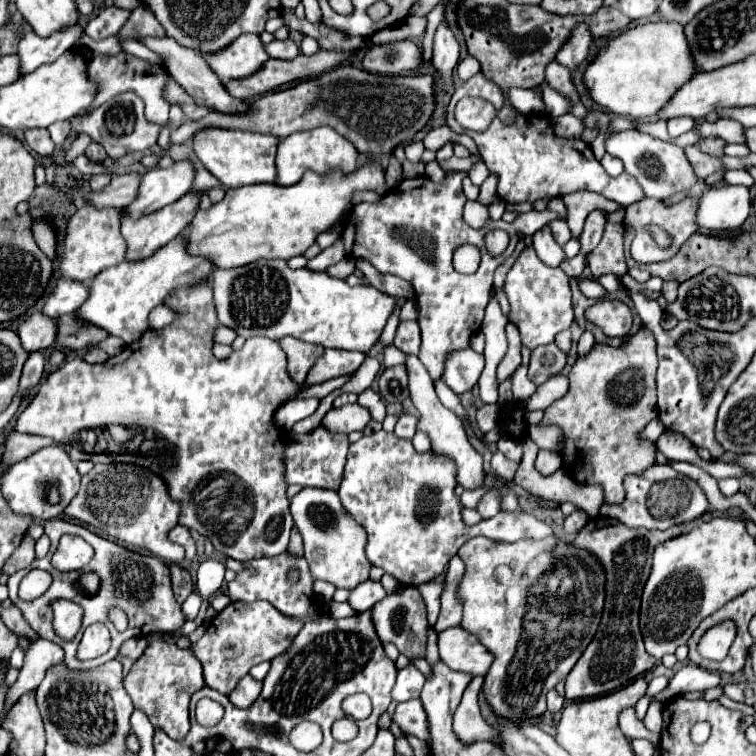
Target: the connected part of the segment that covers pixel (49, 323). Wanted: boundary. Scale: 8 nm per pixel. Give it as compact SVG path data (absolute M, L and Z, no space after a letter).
M33 311L27 319L19 319L21 343L25 349L49 349L55 343L55 319L47 319L47 315Z

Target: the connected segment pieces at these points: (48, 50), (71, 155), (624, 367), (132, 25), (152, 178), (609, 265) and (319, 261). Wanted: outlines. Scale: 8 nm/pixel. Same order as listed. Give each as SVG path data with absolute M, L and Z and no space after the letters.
M75 23L73 27L63 27L63 31L55 31L55 35L49 35L47 39L35 35L35 31L29 31L21 37L19 43L19 57L21 57L21 73L31 73L39 65L55 61L63 51L71 49L75 43L79 43L83 35L83 27Z
M79 135L79 137L73 141L73 145L69 147L69 151L65 153L65 161L67 161L67 163L73 163L73 159L75 159L77 155L81 155L81 153L87 149L89 143L91 143L91 137L89 137L89 135Z
M641 329L637 335L623 341L623 347L595 343L587 355L579 355L569 371L569 391L563 399L545 409L539 425L557 425L563 431L563 469L579 485L601 485L603 503L621 503L625 489L625 475L639 475L655 465L657 443L643 439L641 431L649 421L657 417L655 407L655 371L657 351L655 335L649 329Z
M139 5L131 17L127 19L127 23L121 27L119 31L121 37L163 37L165 31L159 25L159 21L155 19L155 15L151 15L151 9L147 9L145 5Z
M191 159L175 161L169 169L149 169L143 175L143 183L139 189L137 199L125 209L133 217L157 211L173 201L177 201L181 195L185 195L195 179L195 165Z
M607 223L599 247L587 257L589 269L594 277L606 273L621 277L627 271L623 255L623 231L625 227L621 223Z
M339 239L337 243L333 243L331 247L327 247L325 251L321 251L317 257L309 259L307 261L307 269L313 269L313 271L325 271L329 265L335 265L343 259L343 241Z

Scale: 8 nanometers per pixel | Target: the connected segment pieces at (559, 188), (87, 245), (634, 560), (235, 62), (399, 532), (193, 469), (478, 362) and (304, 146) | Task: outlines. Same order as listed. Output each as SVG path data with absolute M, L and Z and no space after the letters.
M475 75L469 81L461 83L461 87L453 93L451 103L447 107L447 125L455 131L455 133L467 133L469 137L475 139L477 149L487 165L489 171L499 175L499 185L497 185L497 193L505 203L535 203L537 199L543 199L547 195L565 195L565 193L573 193L579 189L585 191L595 191L601 193L607 199L613 199L617 203L621 203L623 207L641 200L645 194L643 189L639 187L639 183L627 175L621 173L617 177L611 177L603 171L601 163L595 161L591 147L579 139L559 139L553 135L553 123L549 119L549 115L545 117L523 117L517 115L515 123L505 125L499 121L499 117L495 117L489 125L487 131L477 133L477 131L469 131L465 127L461 127L455 119L455 105L459 99L463 97L481 97L485 101L489 101L495 109L501 107L503 103L503 95L499 91L499 87L495 87L495 83L491 83L489 79L483 79L483 75Z
M83 205L81 209L77 209L67 227L63 259L59 261L61 273L73 281L89 285L99 271L123 263L125 259L127 259L127 243L119 231L119 211L113 207L97 209L93 205Z
M593 517L577 533L571 545L591 551L591 555L599 559L605 571L605 607L593 643L587 645L587 649L567 675L565 697L569 701L611 693L619 687L629 685L633 679L637 679L637 675L655 667L657 661L647 655L639 629L639 595L643 593L643 583L647 583L647 575L651 573L653 549L659 543L681 535L683 531L685 523L673 525L665 531L647 531L623 527L617 519Z
M245 33L223 51L215 51L215 55L203 55L203 59L219 75L219 79L231 81L255 73L269 59L269 55L265 53L259 35Z
M377 431L375 435L363 435L359 441L351 443L343 481L337 493L349 515L367 531L367 559L373 565L381 567L385 573L393 575L401 585L419 587L433 581L445 571L449 559L457 553L457 549L477 535L485 535L495 541L519 541L523 537L545 539L555 535L555 531L547 523L535 519L529 513L497 513L493 519L485 519L469 527L461 521L461 503L453 491L455 465L449 459L435 459L429 451L425 455L419 455L415 453L411 441L397 439L393 433Z
M201 283L195 285L195 287L189 287L189 289L181 289L181 291L175 291L175 295L171 295L167 299L167 305L171 309L175 309L179 313L179 319L175 323L171 323L169 327L163 327L159 331L147 331L141 339L139 339L139 347L135 343L135 351L131 347L123 347L123 351L115 357L111 357L109 361L101 363L101 365L89 365L87 361L83 359L71 359L67 363L63 363L57 371L53 371L45 383L39 387L37 395L33 397L33 401L21 411L21 415L17 417L17 423L15 423L15 429L21 431L21 433L33 433L33 435L47 435L51 439L57 441L57 445L63 445L65 443L65 449L67 453L71 455L71 459L77 463L81 459L91 459L91 453L83 451L81 445L79 445L79 433L85 431L85 429L97 429L97 427L107 427L107 425L123 425L123 427L129 427L129 429L151 429L155 433L155 437L159 441L165 441L165 451L161 453L129 453L129 457L135 459L137 465L141 467L147 467L151 469L153 473L161 475L165 481L167 481L167 487L169 487L169 495L171 499L179 501L181 503L181 517L179 517L179 523L189 527L189 529L195 529L199 531L201 535L205 535L213 547L221 553L225 553L227 557L233 557L237 561L247 561L247 559L255 559L255 557L273 557L273 555L279 555L281 551L287 549L287 543L289 543L289 531L293 527L293 517L289 513L289 499L285 495L285 489L287 489L287 483L283 479L283 449L285 449L285 443L287 443L287 435L283 433L283 429L275 427L273 423L273 413L277 411L279 405L283 405L285 401L289 401L303 385L297 385L291 381L291 377L287 375L287 363L285 363L285 353L283 349L279 347L277 341L271 341L267 337L251 337L245 341L245 345L235 351L231 357L219 361L213 357L211 353L211 345L213 345L213 329L219 325L217 323L217 315L215 315L215 305L213 305L213 291L211 291L211 285L207 283Z
M473 349L455 351L447 357L443 379L451 391L461 395L477 385L483 367L485 367L485 359L481 353L475 353Z
M317 127L315 131L299 131L279 141L279 149L277 149L279 175L275 183L289 187L297 183L307 169L313 169L321 175L331 169L341 169L343 173L351 173L357 169L357 159L359 159L359 151L355 151L355 145L349 139L343 139L343 135L339 135L331 127Z

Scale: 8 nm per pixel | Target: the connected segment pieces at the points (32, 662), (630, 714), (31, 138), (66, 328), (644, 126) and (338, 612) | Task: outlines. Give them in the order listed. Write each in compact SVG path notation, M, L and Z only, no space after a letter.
M39 639L35 643L31 643L29 649L25 651L25 665L19 671L15 687L11 687L7 693L7 705L13 707L23 693L35 691L39 687L39 683L43 681L45 671L49 667L61 663L63 657L65 657L63 647L53 643L53 641Z
M635 709L623 711L623 715L619 717L619 727L621 727L621 731L623 731L629 739L649 739L655 747L659 747L659 733L647 731L647 727L643 725L643 721L639 721L639 719L635 717Z
M31 129L31 131L25 131L25 141L29 143L29 147L39 157L51 157L53 151L55 151L55 145L51 143L47 129Z
M61 315L59 317L59 335L57 345L71 347L71 349L85 349L91 343L99 343L107 339L109 335L99 327L91 327L91 323L79 323L73 315Z
M660 120L657 123L639 123L637 130L650 134L656 138L668 141L668 132L666 130L666 121Z
M331 601L327 605L327 613L333 617L333 619L339 619L339 617L349 617L353 613L357 613L353 607L349 607L349 603L335 603Z

